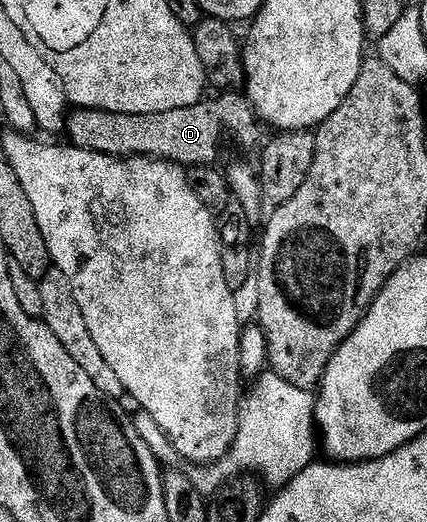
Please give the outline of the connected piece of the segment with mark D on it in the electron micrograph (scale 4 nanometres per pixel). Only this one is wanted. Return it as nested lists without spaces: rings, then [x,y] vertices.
[[[223,93],[219,99],[204,98],[197,105],[189,105],[185,109],[169,109],[169,113],[156,115],[130,115],[129,113],[113,113],[112,111],[94,111],[88,107],[75,109],[68,114],[65,135],[68,135],[70,146],[80,147],[93,153],[105,153],[109,157],[118,159],[166,159],[169,163],[176,163],[179,167],[190,169],[205,167],[216,162],[219,150],[223,147],[223,138],[232,135],[243,147],[260,146],[259,127],[261,120],[255,114],[246,94]]]

